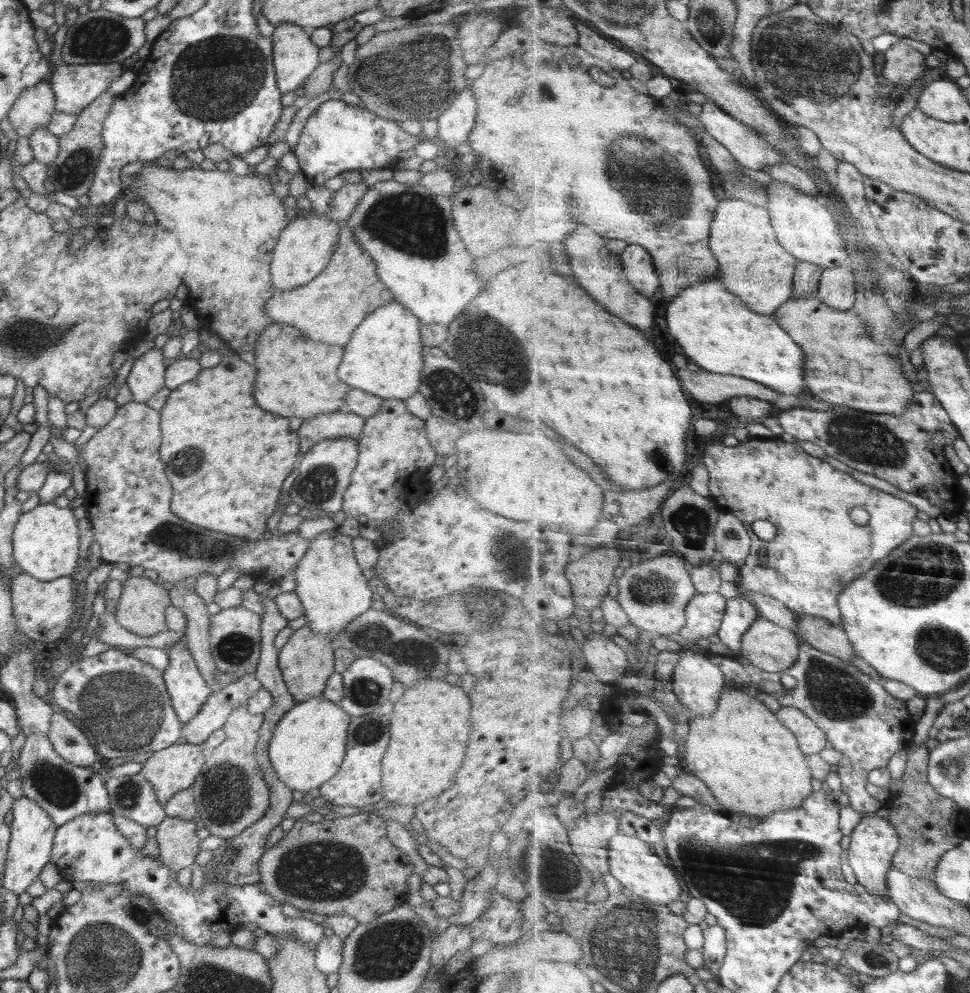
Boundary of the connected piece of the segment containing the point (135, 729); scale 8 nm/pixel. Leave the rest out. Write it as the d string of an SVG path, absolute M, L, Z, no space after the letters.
M112 648L92 658L78 658L58 678L56 685L51 686L49 702L52 706L66 714L88 733L94 743L95 750L104 758L129 758L135 762L137 759L150 756L152 753L176 744L183 736L183 722L173 709L168 695L163 674L156 667L140 661L123 648Z

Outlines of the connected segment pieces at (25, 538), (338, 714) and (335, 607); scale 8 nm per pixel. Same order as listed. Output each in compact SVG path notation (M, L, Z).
M55 503L39 504L22 513L12 535L15 562L26 574L48 582L63 576L73 576L78 566L80 545L77 519L70 508L60 508Z
M323 697L310 698L304 702L297 702L276 723L272 738L268 746L271 766L280 777L280 780L289 788L308 794L309 790L319 788L324 782L328 782L338 770L345 758L347 743L347 728L351 716L340 708L335 702L330 702Z
M337 529L316 535L295 571L297 585L294 592L304 607L307 626L312 632L326 638L332 638L336 633L342 632L348 624L352 624L354 618L366 613L372 606L374 592L354 558L352 539Z

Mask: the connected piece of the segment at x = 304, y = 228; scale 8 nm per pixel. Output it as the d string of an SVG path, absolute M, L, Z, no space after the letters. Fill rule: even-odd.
M301 211L282 230L273 250L271 284L276 289L292 290L320 276L339 245L339 223L316 211Z

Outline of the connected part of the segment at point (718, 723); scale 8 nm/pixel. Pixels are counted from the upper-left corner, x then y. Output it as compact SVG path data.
M727 689L719 709L712 716L696 717L689 724L685 770L705 780L726 810L737 811L750 818L764 818L779 810L801 807L814 792L812 782L815 775L795 731L790 730L762 700L750 696L745 690Z

